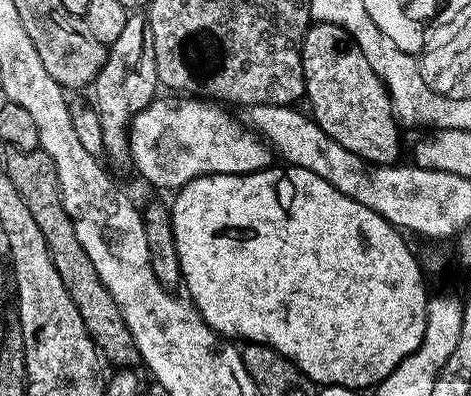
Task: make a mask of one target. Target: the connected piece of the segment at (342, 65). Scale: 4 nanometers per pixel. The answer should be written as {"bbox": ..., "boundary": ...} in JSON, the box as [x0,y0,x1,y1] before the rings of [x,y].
{"bbox":[302,22,402,165],"boundary":[[[311,22],[305,37],[302,38],[302,68],[304,69],[304,81],[306,82],[306,94],[304,99],[305,102],[310,102],[310,107],[308,106],[309,114],[320,125],[320,129],[324,129],[324,133],[328,133],[328,137],[332,137],[332,141],[344,145],[344,149],[356,153],[363,161],[370,165],[394,165],[399,162],[398,154],[402,151],[402,139],[398,136],[400,123],[394,113],[394,103],[390,99],[390,92],[387,91],[386,85],[382,82],[380,76],[374,72],[372,65],[368,65],[368,57],[364,57],[360,45],[356,45],[356,41],[343,27],[337,27],[331,23]]]}

